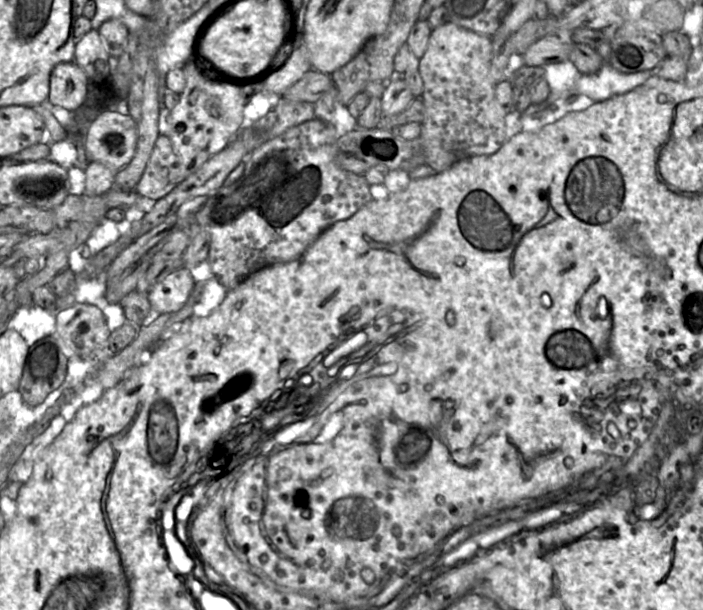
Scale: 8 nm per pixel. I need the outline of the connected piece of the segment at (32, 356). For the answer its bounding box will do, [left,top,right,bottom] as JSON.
[18,334,68,406]

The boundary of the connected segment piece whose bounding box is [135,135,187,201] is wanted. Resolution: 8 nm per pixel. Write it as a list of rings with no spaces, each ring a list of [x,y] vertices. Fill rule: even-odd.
[[[159,135],[135,190],[140,196],[157,201],[186,178],[187,171],[174,153],[170,139]]]

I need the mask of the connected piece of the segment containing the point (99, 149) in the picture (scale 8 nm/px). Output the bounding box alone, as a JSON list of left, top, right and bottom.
[79,109,137,172]

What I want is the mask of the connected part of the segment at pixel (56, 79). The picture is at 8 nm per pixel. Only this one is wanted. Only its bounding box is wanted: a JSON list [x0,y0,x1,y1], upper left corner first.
[49,60,89,111]

